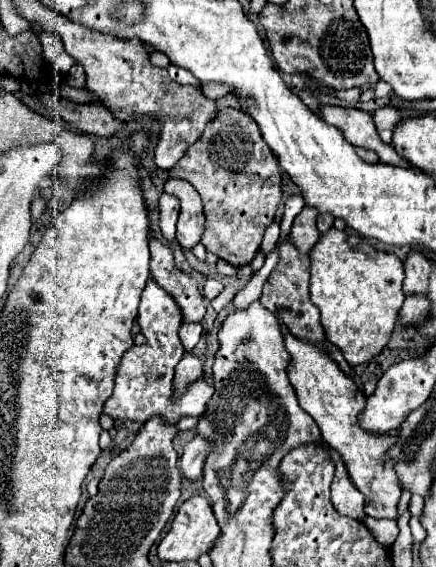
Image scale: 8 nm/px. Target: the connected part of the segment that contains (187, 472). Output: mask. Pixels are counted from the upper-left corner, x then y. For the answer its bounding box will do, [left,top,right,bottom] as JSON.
[181,435,213,479]

